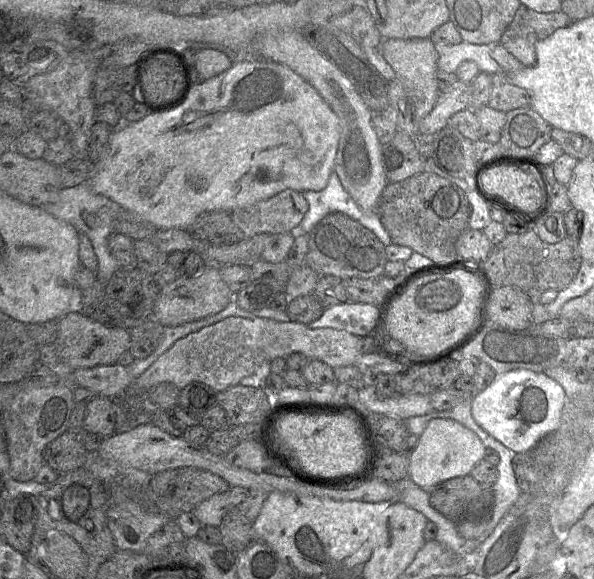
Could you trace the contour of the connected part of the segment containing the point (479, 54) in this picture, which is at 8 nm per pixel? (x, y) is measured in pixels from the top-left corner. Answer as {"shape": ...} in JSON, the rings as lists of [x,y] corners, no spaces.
{"shape":[[[462,41],[455,45],[435,43],[434,47],[439,55],[438,69],[446,73],[456,72],[463,61],[473,61],[477,64],[480,72],[494,75],[501,72],[499,64],[491,57],[490,48],[492,45],[471,44]]]}

